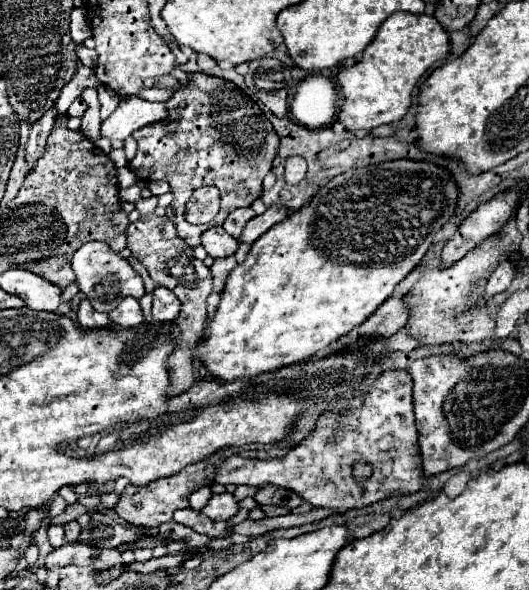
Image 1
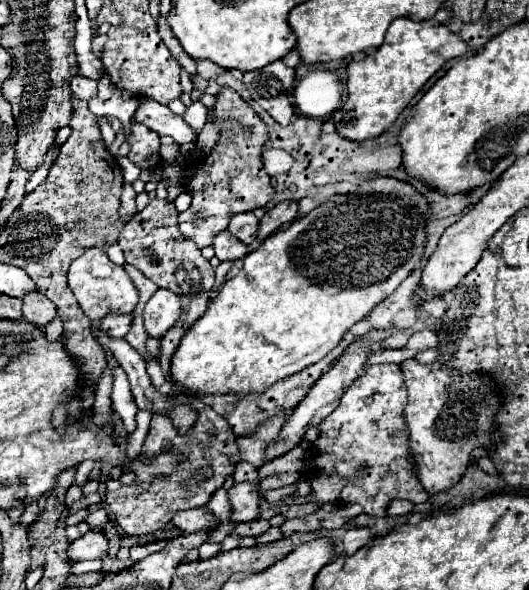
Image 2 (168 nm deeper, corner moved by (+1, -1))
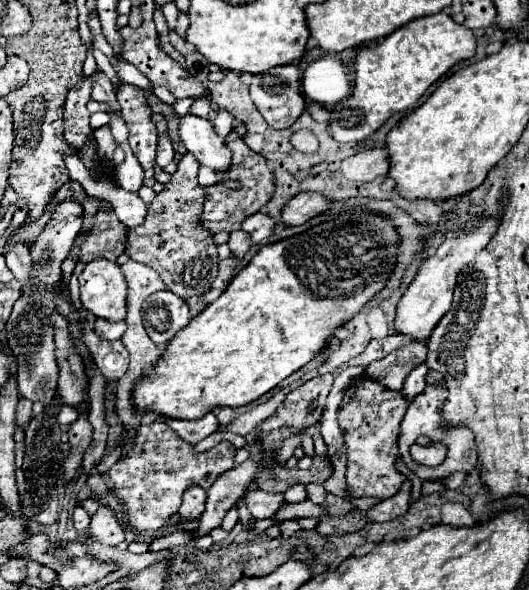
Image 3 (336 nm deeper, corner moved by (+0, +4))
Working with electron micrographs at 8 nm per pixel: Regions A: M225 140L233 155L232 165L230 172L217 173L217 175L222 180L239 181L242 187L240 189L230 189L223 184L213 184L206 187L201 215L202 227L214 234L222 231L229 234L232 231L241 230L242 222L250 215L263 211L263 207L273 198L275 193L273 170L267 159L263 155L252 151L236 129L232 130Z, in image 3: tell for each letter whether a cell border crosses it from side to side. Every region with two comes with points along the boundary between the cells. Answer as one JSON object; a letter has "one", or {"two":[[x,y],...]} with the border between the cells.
{"A":"one"}

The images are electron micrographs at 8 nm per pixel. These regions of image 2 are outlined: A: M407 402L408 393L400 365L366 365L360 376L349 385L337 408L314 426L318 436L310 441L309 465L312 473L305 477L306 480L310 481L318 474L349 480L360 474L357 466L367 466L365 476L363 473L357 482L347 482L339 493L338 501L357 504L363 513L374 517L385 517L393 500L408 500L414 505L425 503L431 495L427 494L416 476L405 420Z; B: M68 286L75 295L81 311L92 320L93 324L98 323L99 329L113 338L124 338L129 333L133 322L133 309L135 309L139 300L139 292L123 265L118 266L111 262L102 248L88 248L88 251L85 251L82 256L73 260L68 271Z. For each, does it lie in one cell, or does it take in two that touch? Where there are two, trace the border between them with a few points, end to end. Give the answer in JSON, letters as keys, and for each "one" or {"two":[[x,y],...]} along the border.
{"A":"one","B":{"two":[[131,313],[111,311],[97,322]]}}

